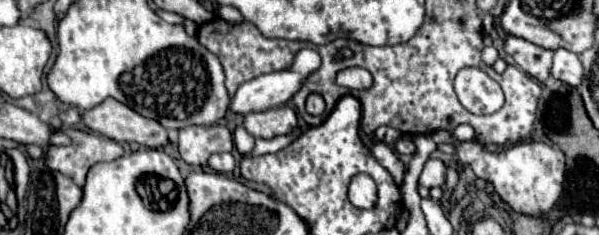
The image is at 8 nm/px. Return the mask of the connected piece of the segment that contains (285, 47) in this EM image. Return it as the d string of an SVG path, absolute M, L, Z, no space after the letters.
M219 17L211 19L209 23L199 25L197 29L197 39L203 47L207 47L211 53L215 53L225 69L225 87L229 91L229 95L233 95L237 91L237 87L249 79L255 79L263 73L271 73L271 71L283 71L289 69L293 65L293 57L299 49L303 47L313 47L309 43L303 41L287 41L287 39L267 39L261 35L261 31L249 23L249 21L241 21L241 23L229 23L223 21Z

